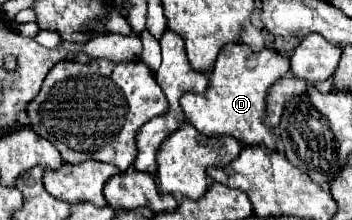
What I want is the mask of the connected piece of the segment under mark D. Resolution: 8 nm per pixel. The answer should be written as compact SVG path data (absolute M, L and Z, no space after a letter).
M232 42L230 46L222 48L222 54L218 54L206 92L204 94L196 94L196 92L182 94L180 106L188 122L204 136L232 134L244 146L264 144L266 148L274 150L276 148L274 134L270 128L264 126L266 92L288 70L290 70L290 62L286 56L270 48L262 48L256 52L244 42Z

